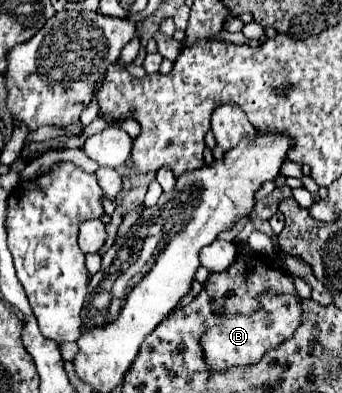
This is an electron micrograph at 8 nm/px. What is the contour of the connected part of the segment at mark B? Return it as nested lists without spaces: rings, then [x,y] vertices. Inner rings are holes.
[[[262,292],[256,296],[260,310],[256,310],[252,316],[244,314],[234,314],[222,318],[214,328],[210,328],[200,344],[202,344],[202,354],[204,360],[210,368],[210,372],[226,372],[234,366],[252,366],[262,360],[262,356],[270,348],[278,348],[282,340],[290,340],[290,336],[298,330],[300,316],[302,316],[302,300],[298,294],[268,294]]]

